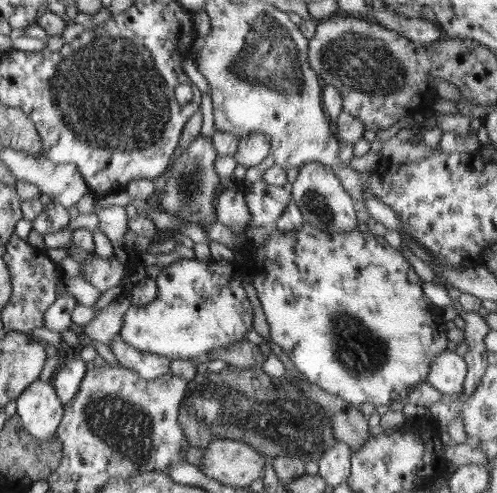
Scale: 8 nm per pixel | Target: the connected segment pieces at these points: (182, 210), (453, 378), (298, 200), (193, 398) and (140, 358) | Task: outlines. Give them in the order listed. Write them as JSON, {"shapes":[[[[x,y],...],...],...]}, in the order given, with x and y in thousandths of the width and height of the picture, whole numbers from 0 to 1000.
{"shapes":[[[[402,270],[388,290],[334,339],[330,353],[318,359],[330,363],[330,381],[312,387],[318,406],[304,410],[298,404],[298,418],[306,418],[310,426],[338,430],[360,446],[398,452],[404,458],[437,450],[435,412],[439,394],[447,387],[447,365],[431,339],[435,320],[437,308],[427,280],[414,280]]],[[[895,710],[869,728],[859,773],[889,801],[930,795],[940,761],[940,734],[918,712]]],[[[618,329],[602,339],[600,357],[588,373],[590,410],[600,416],[614,450],[652,471],[704,471],[720,465],[716,426],[708,398],[692,385],[670,343],[644,329]]],[[[457,736],[455,746],[443,755],[419,753],[394,761],[376,783],[378,789],[366,807],[358,836],[358,860],[362,868],[374,868],[374,876],[386,876],[386,901],[410,905],[402,897],[419,892],[419,868],[439,874],[437,888],[461,888],[467,895],[487,895],[507,905],[523,923],[551,933],[555,927],[588,925],[588,929],[612,939],[640,935],[656,913],[678,899],[668,876],[670,864],[664,850],[652,838],[650,828],[616,805],[598,783],[584,779],[584,767],[575,763],[545,765],[527,744],[499,746],[477,744]]],[[[229,684],[217,698],[247,744],[266,748],[290,771],[310,771],[314,765],[342,757],[342,734],[346,726],[336,722],[286,714],[266,700],[258,700],[241,688]]]]}

